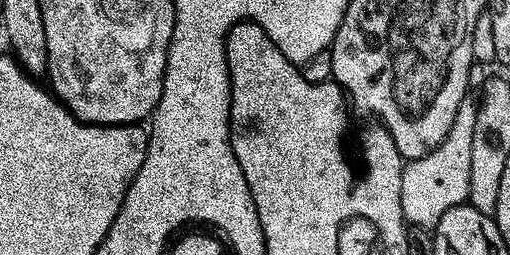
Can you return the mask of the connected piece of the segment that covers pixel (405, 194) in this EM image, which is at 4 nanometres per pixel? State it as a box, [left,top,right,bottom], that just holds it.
[402,97,480,228]

